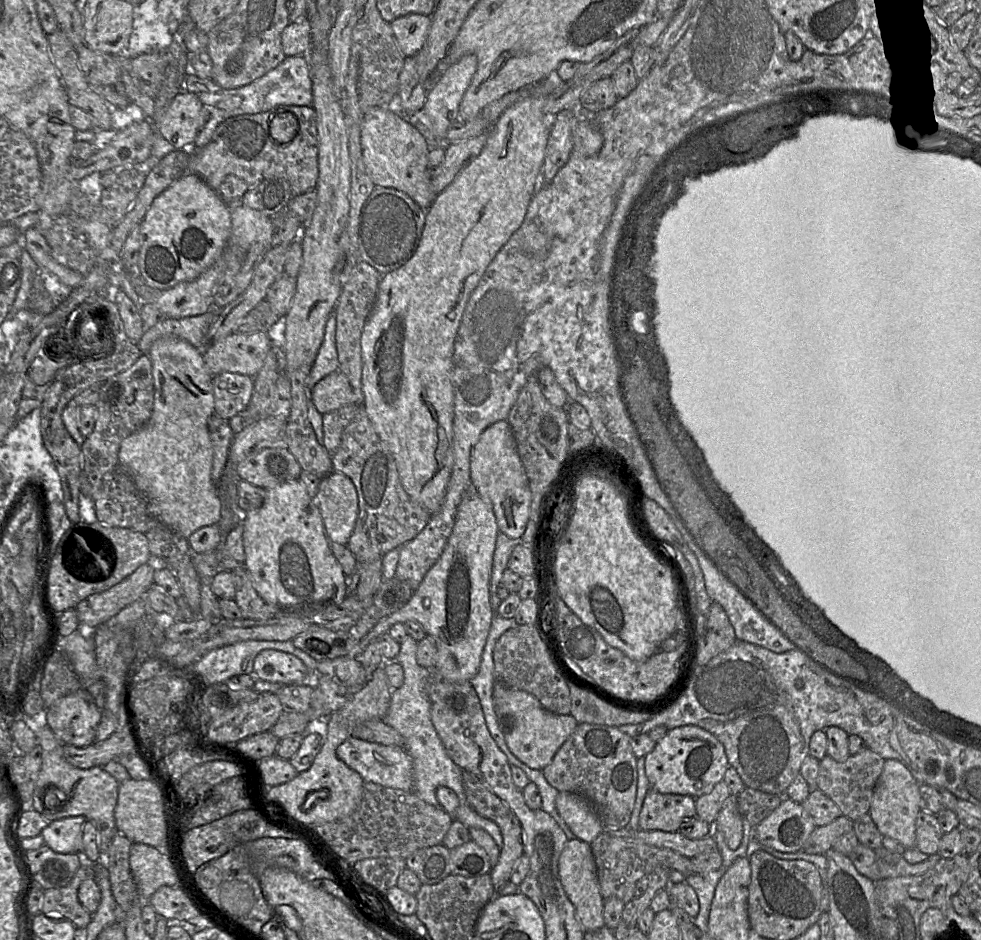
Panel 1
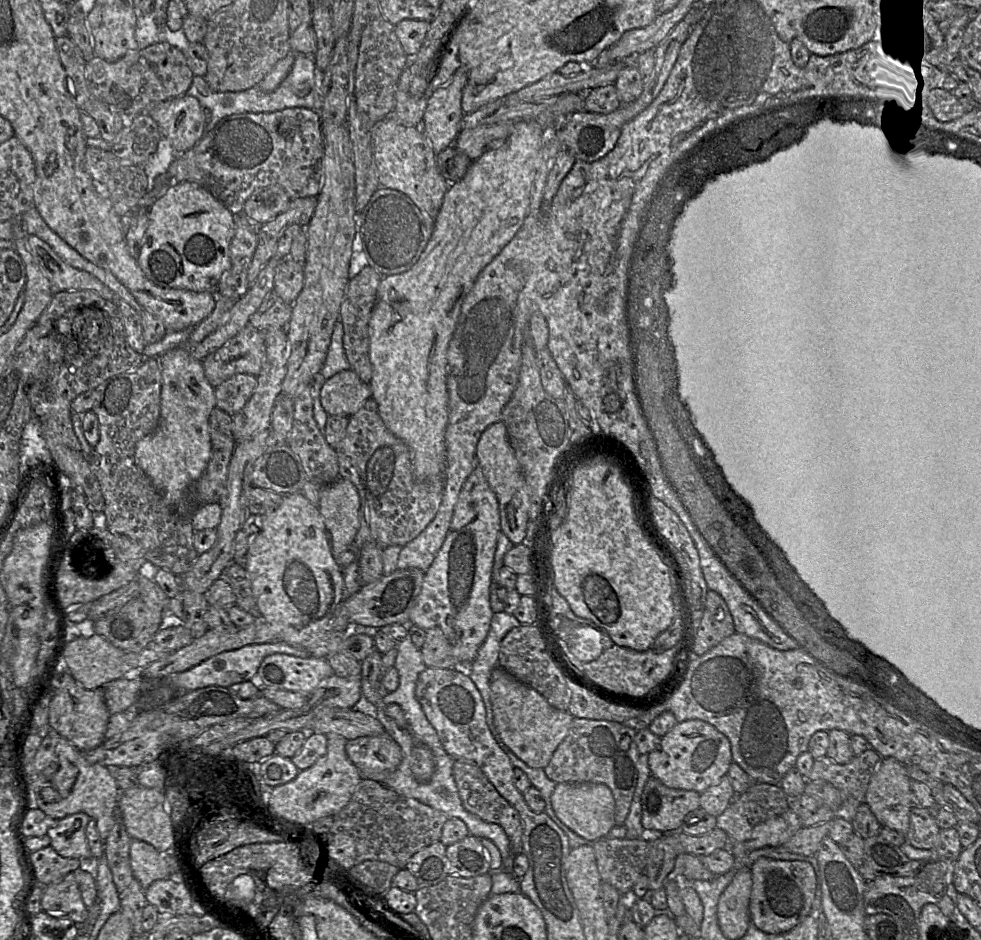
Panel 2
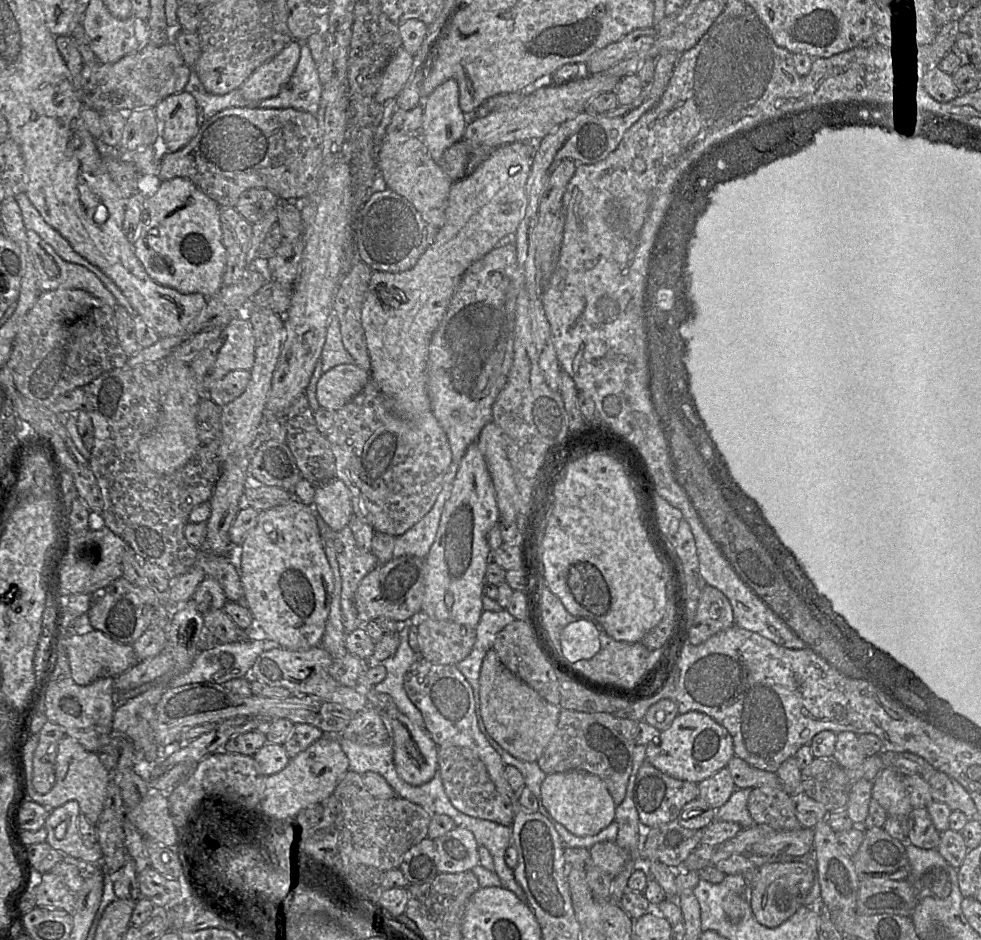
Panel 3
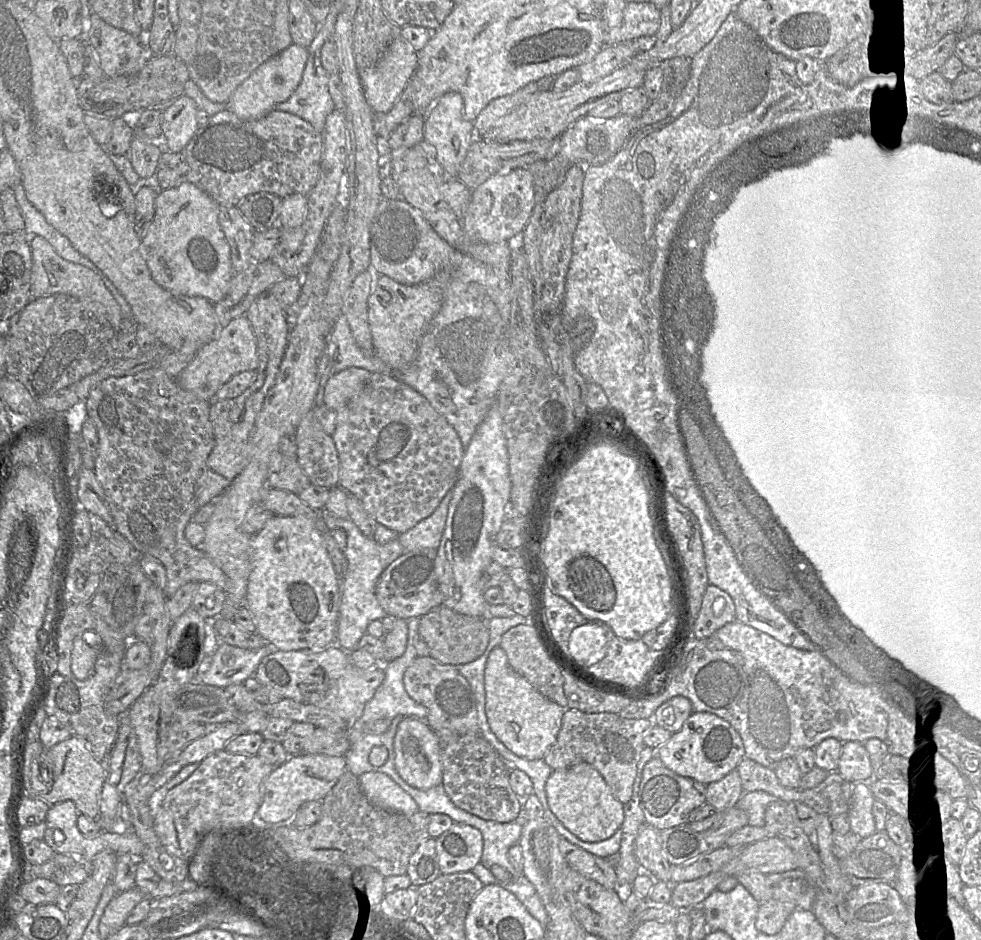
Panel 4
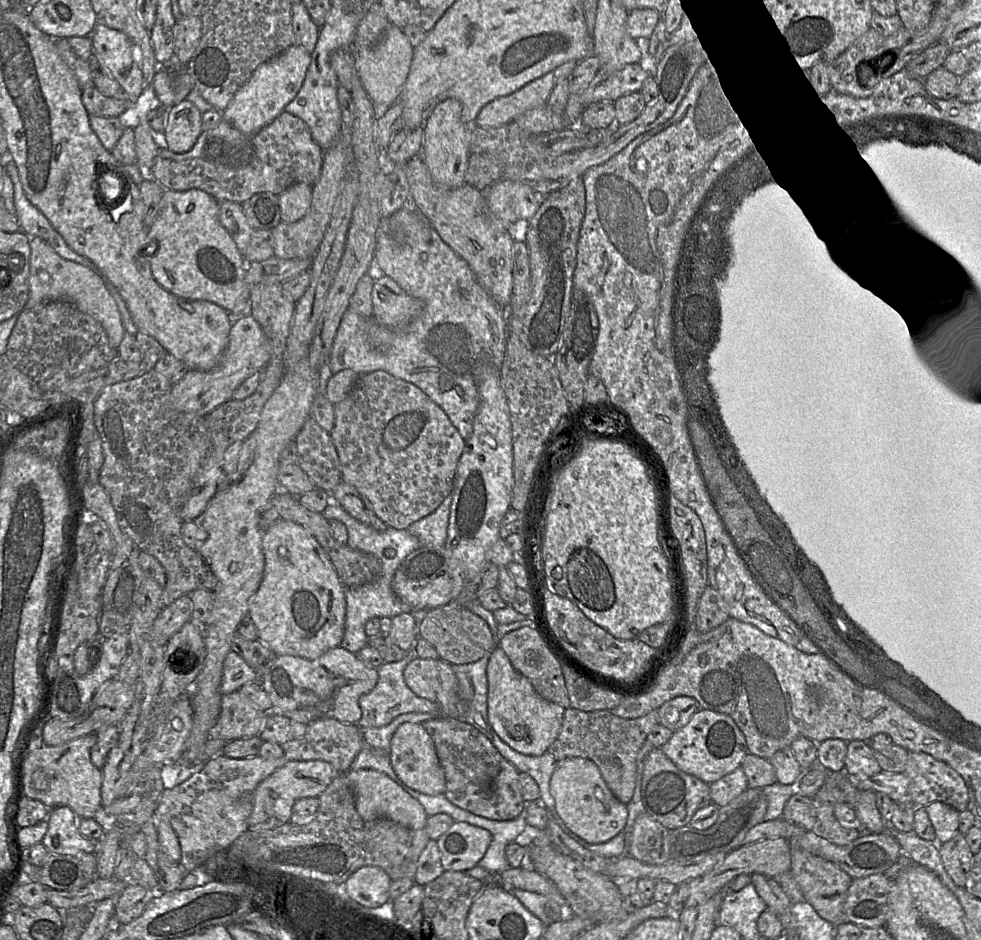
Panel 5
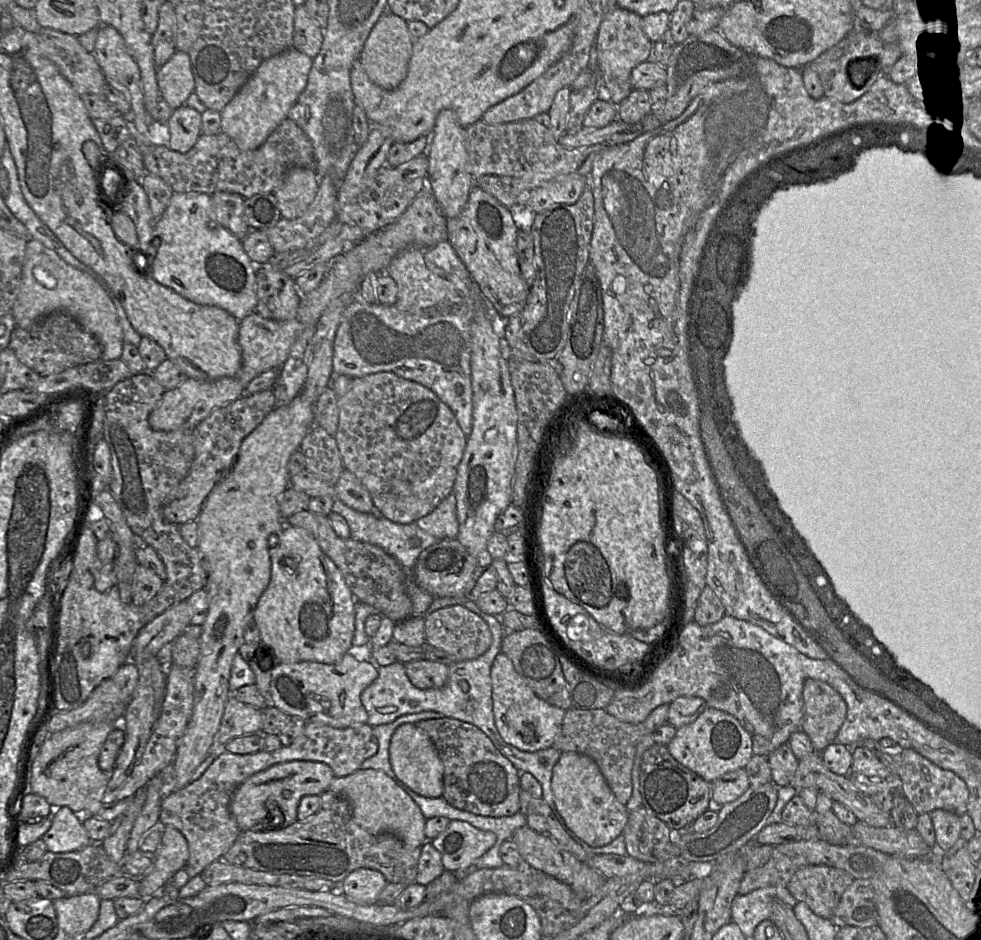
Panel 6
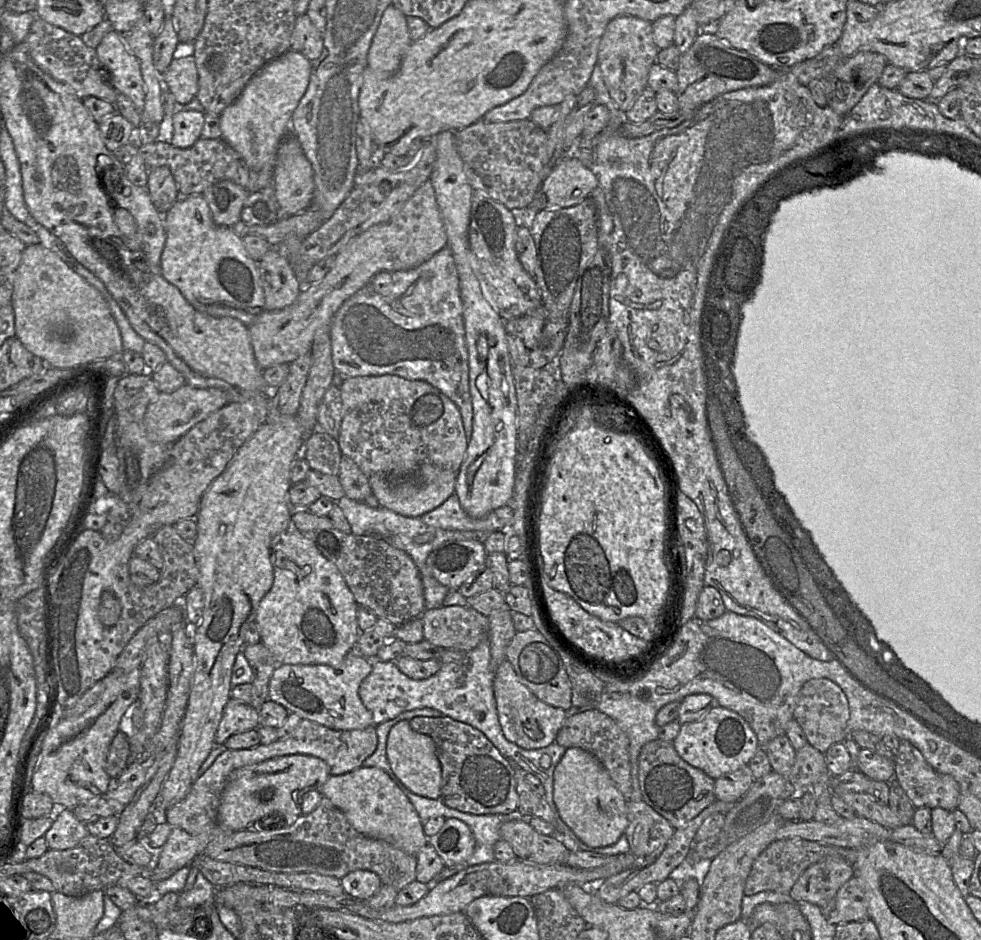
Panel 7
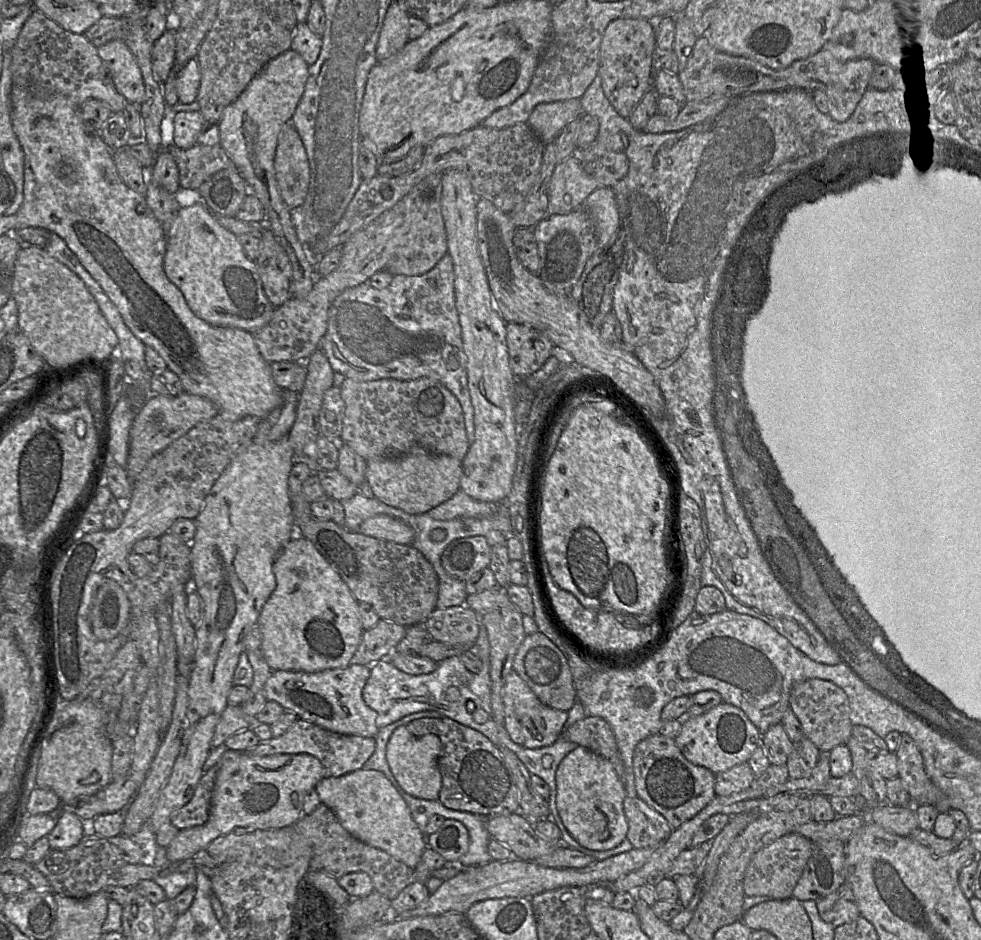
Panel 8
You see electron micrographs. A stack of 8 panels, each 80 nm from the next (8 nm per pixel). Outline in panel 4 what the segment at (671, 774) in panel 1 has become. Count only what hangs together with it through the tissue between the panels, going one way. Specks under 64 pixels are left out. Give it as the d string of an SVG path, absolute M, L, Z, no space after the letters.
M692 712L678 732L654 750L664 766L676 774L704 785L720 780L736 769L745 750L739 733L729 722L709 712Z

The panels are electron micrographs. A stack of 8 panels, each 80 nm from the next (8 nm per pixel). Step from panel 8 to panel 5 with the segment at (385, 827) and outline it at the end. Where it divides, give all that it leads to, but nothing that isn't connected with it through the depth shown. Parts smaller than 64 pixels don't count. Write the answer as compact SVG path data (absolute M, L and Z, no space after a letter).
M350 769L345 777L355 798L356 810L363 820L385 818L413 830L425 828L428 815L424 807L384 772Z

